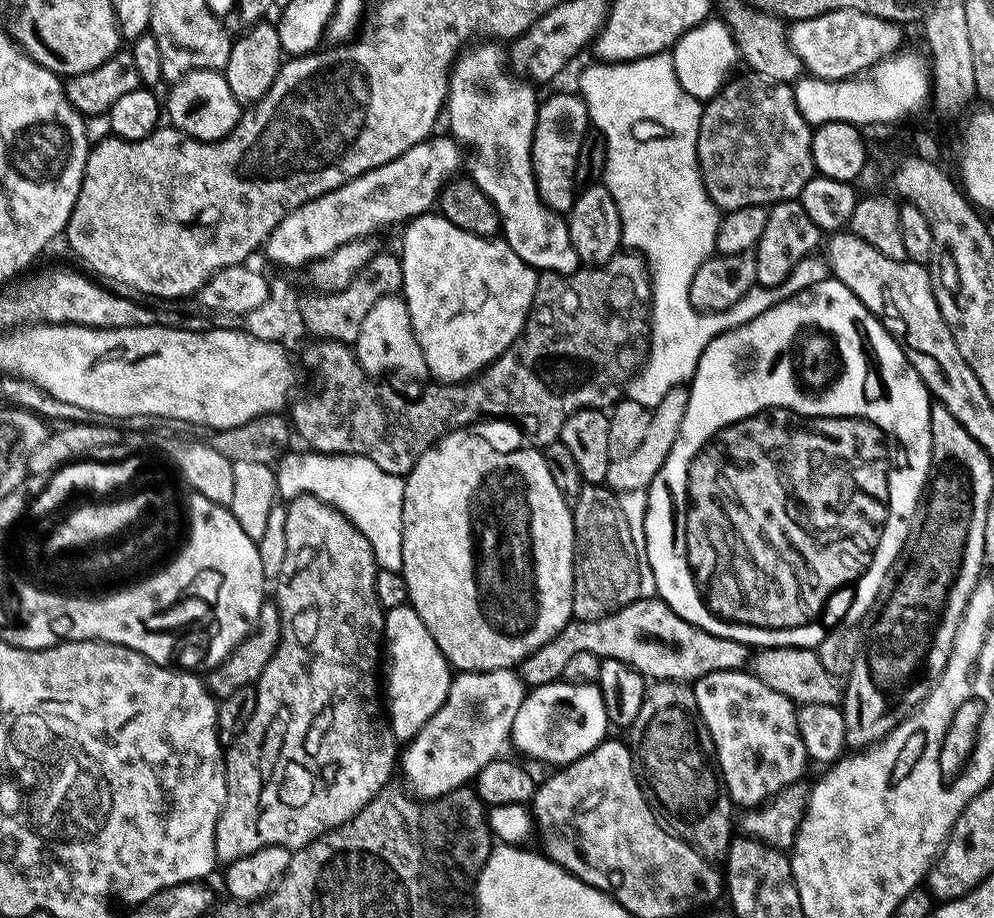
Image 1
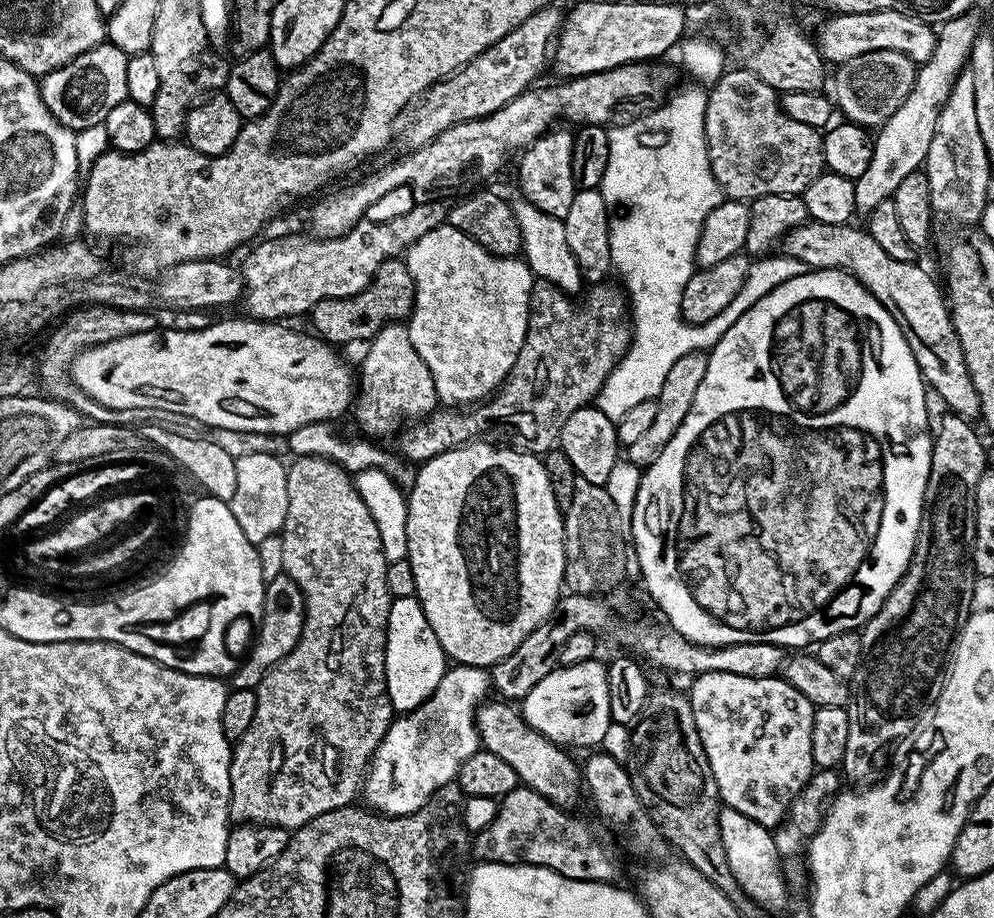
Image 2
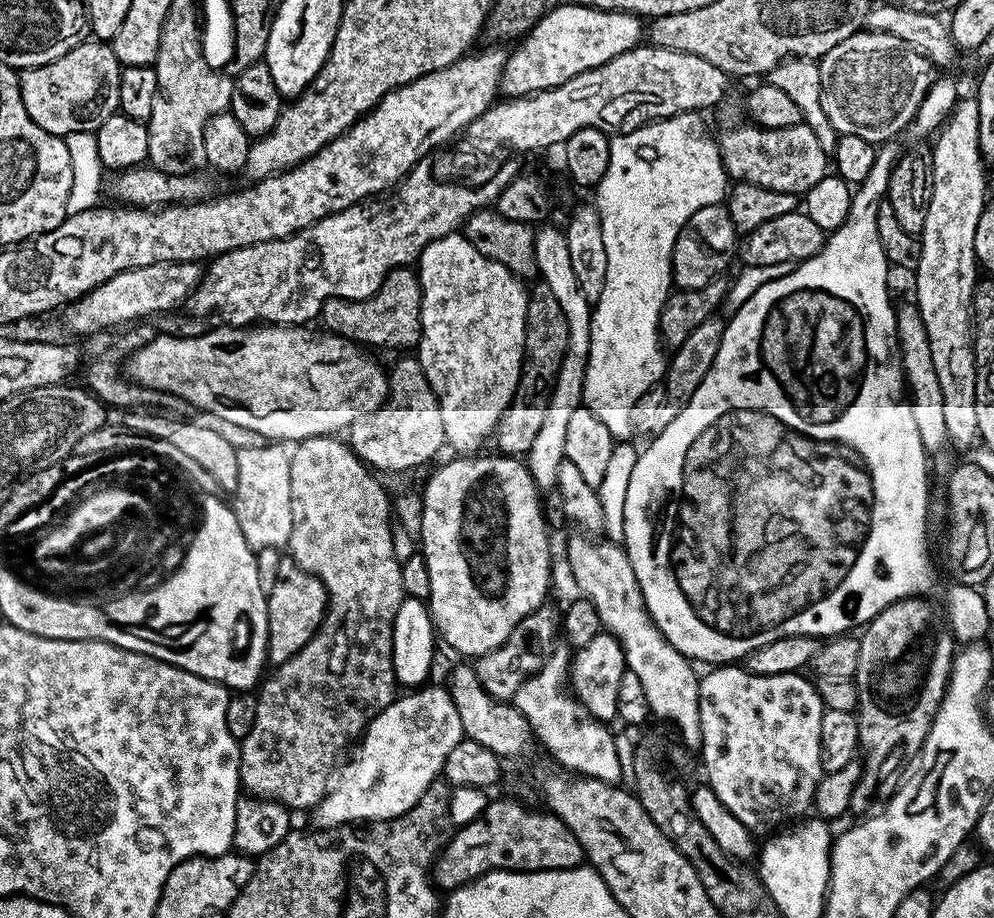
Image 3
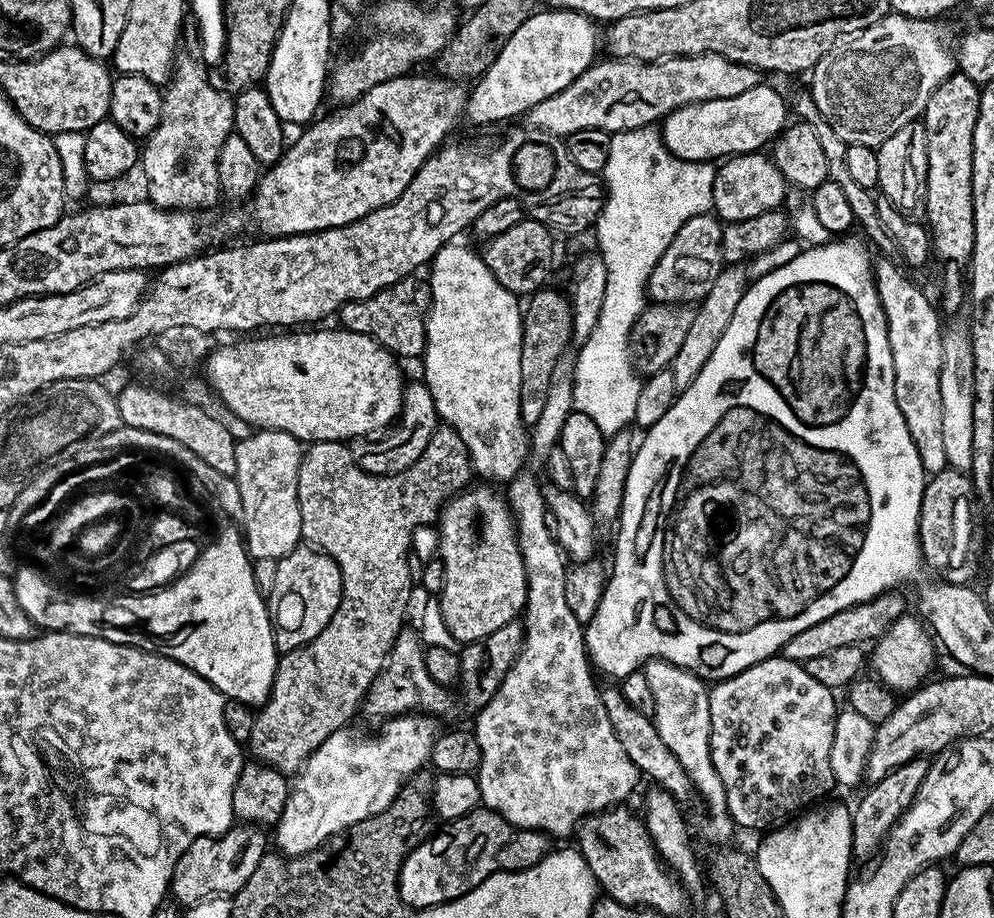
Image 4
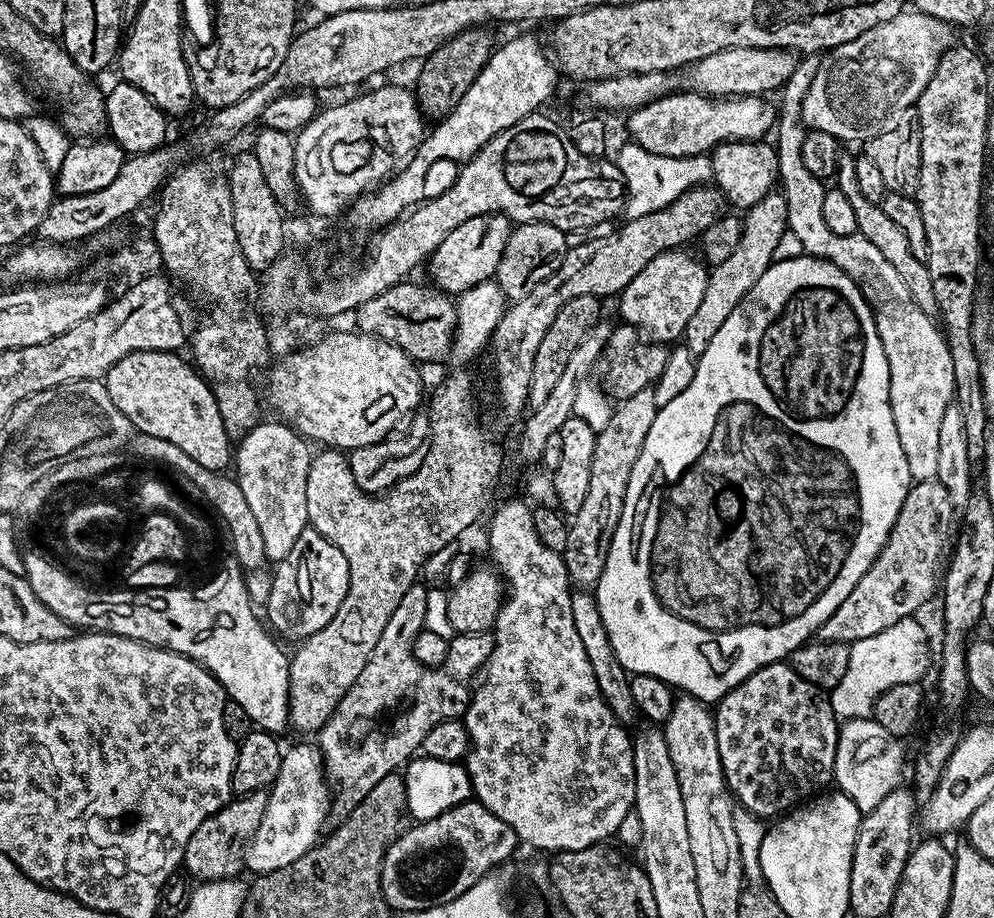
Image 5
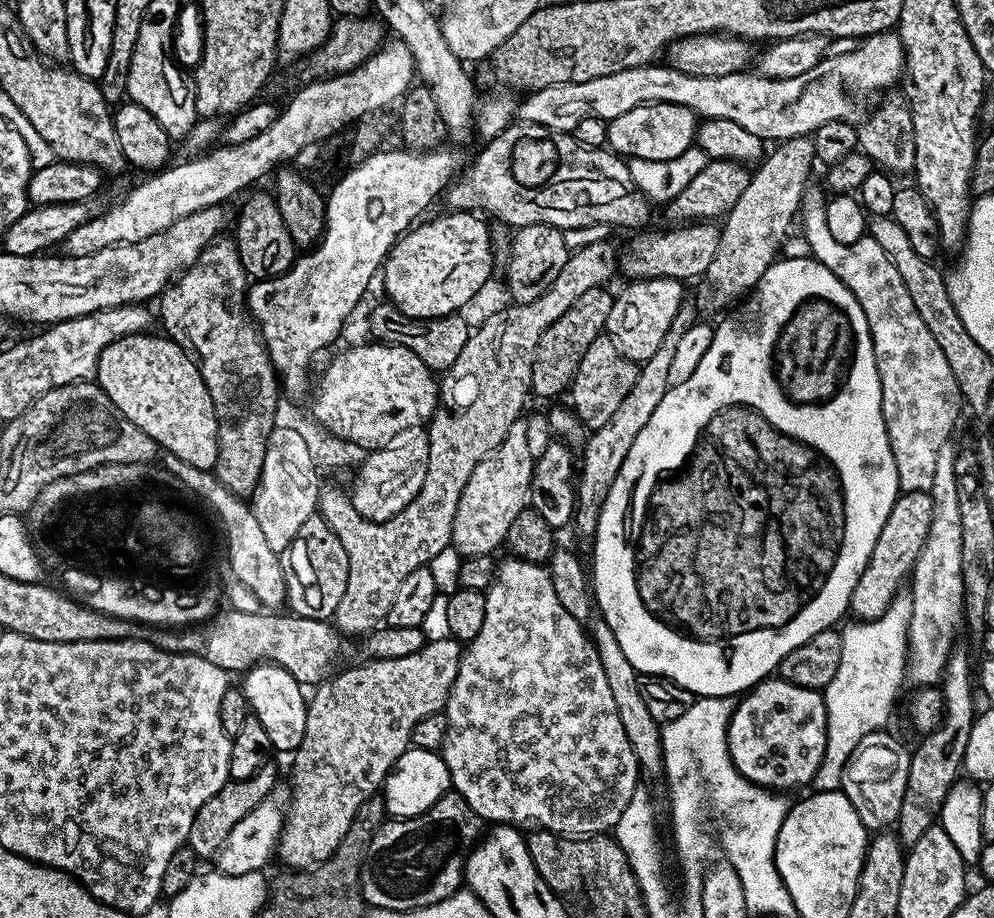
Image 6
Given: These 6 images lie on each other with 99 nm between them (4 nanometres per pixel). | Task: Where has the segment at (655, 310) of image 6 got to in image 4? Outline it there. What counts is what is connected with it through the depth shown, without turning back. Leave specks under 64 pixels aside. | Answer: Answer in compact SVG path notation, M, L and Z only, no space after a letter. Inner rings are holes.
M715 215L695 216L685 222L666 246L648 279L647 295L658 304L692 304L710 294L724 262L724 230Z

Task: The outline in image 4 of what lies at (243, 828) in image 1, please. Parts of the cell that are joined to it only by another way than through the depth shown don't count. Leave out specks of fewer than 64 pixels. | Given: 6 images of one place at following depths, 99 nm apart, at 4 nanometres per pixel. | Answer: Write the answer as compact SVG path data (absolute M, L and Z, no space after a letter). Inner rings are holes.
M442 424L432 431L432 436L427 442L422 454L416 461L403 470L392 471L387 475L372 475L364 472L359 465L354 462L353 453L347 452L343 443L335 440L322 440L312 442L307 445L306 451L303 453L300 469L298 470L298 506L302 514L302 537L309 545L315 546L320 551L325 552L330 558L334 558L334 562L340 568L342 574L342 598L338 610L334 614L334 618L330 618L330 622L326 626L326 630L322 630L322 634L318 634L318 638L314 638L308 644L302 645L300 648L294 649L292 652L283 653L279 657L276 665L276 677L274 678L274 686L268 695L268 701L259 705L256 712L256 721L254 722L254 734L250 741L250 749L257 761L262 764L268 764L271 768L285 774L295 774L303 768L304 763L310 758L310 754L314 754L314 750L318 750L318 746L322 746L322 742L326 742L326 738L330 738L330 734L341 731L345 727L344 724L351 718L355 712L361 711L364 697L367 696L372 684L380 677L380 671L388 663L388 655L396 641L396 635L400 629L405 627L404 611L408 608L408 599L412 596L412 568L408 565L410 561L410 553L412 551L412 535L414 530L423 524L435 525L439 521L440 513L444 511L445 504L452 497L457 496L459 492L464 491L473 483L472 476L474 470L471 466L471 460L468 457L468 448L461 439L458 438L457 432L448 425Z

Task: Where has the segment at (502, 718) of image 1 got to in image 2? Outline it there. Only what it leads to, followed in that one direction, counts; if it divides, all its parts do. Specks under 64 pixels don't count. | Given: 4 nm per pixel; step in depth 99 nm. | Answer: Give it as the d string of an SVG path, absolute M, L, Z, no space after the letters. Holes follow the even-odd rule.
M453 663L438 682L438 690L422 706L412 712L397 715L386 730L378 750L372 755L368 774L364 778L362 800L369 809L386 816L414 814L442 786L453 783L460 773L462 762L470 758L480 747L480 735L476 729L476 709L490 696L490 676L485 669Z

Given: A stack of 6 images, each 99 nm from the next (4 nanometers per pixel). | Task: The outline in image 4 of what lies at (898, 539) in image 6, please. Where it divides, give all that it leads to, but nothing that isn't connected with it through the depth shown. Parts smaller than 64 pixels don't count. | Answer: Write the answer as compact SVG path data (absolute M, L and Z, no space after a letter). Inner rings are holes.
M945 468L924 485L920 502L920 555L923 563L936 572L941 581L967 581L964 563L972 552L972 504L974 493L971 479L963 472ZM896 590L883 592L882 595L876 596L864 604L857 604L856 607L848 608L845 612L830 614L830 618L822 618L822 622L814 622L814 626L802 630L802 634L794 634L794 638L790 638L790 642L784 644L783 655L790 660L806 662L810 658L819 658L821 654L835 650L837 646L871 645L880 639L881 634L899 616L905 615L906 608L904 608L904 600L899 596L900 594Z

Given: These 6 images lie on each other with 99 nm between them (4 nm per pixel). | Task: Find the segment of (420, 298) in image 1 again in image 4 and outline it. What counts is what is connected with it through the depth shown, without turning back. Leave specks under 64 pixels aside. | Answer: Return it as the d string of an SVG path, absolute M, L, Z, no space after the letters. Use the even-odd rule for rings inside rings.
M460 242L448 244L430 262L432 276L427 277L428 287L432 290L432 305L428 308L428 322L426 326L426 342L424 343L424 354L422 363L424 363L424 375L422 380L428 385L430 394L433 395L434 406L439 419L445 425L451 427L457 432L457 436L468 448L468 457L471 460L471 466L477 473L489 476L484 477L489 481L501 480L507 482L519 476L525 467L524 459L530 456L530 436L526 431L525 425L520 419L520 387L522 386L522 334L524 333L524 318L522 315L521 301L486 266L483 255L479 251L471 252L468 248L463 248Z

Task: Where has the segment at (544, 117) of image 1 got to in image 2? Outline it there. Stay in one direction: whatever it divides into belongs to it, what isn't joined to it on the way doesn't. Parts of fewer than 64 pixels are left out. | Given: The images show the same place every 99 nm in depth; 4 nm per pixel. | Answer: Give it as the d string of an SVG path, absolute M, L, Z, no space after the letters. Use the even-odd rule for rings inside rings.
M556 126L543 132L535 142L519 153L520 159L520 192L526 202L530 202L538 210L564 220L570 211L570 202L574 202L574 194L578 191L574 182L572 169L572 151L574 135L567 127Z

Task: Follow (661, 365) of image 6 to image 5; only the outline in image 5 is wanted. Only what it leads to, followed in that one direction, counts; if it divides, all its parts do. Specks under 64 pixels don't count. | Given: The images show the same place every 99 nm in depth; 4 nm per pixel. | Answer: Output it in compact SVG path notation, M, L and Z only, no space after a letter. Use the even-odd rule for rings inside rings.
M654 387L638 390L638 394L619 401L615 407L613 412L611 409L610 415L596 433L593 461L590 462L590 486L586 489L582 510L578 510L578 514L571 517L566 550L562 554L569 581L580 590L588 590L595 586L606 566L606 554L610 550L622 502L626 498L630 470L634 470L634 462L638 462L638 454L642 454L642 442L646 442L650 426L654 426L657 409L654 402Z

